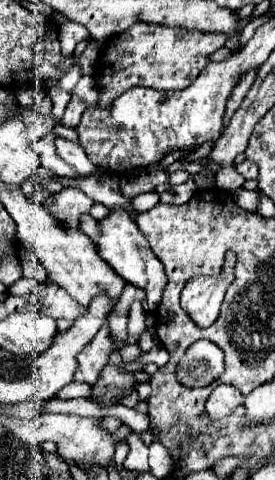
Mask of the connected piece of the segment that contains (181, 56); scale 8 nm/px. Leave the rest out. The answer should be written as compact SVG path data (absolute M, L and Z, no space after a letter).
M133 26L133 30L125 30L125 34L119 34L115 38L109 38L105 42L105 48L99 52L97 58L97 90L99 90L99 106L109 108L117 96L121 96L131 86L149 86L149 88L161 88L161 90L185 90L193 78L201 74L201 70L211 62L209 56L225 46L225 38L217 38L217 34L197 34L197 30L169 30L165 26Z

